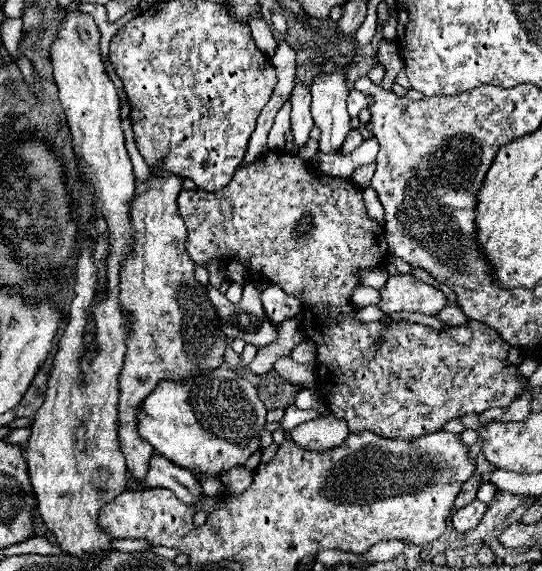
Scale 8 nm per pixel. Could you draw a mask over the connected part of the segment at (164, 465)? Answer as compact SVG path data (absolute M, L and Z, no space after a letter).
M156 451L152 455L152 463L148 467L148 475L144 483L136 483L136 479L132 479L132 487L134 489L166 487L166 489L172 489L174 495L186 505L196 503L202 493L202 487L196 481L196 477L192 477L192 471L184 467L176 467L174 463L168 463L168 459L162 459L162 455Z

